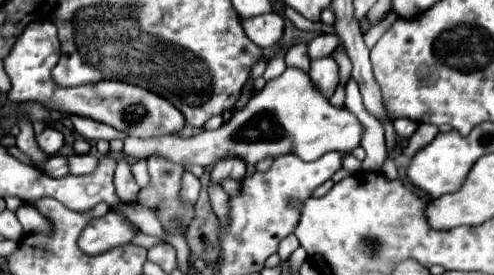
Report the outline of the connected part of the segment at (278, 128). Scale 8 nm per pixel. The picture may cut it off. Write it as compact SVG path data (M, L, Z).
M286 67L286 71L270 79L264 89L256 91L246 107L238 109L228 123L224 123L216 131L200 131L194 137L182 139L176 135L152 137L152 139L124 139L124 155L130 157L150 157L162 155L176 163L196 163L196 165L210 165L216 163L220 157L236 153L244 157L248 163L258 163L264 157L278 157L282 153L296 153L304 161L316 161L328 151L346 151L350 153L362 141L364 127L356 119L352 111L346 107L334 107L330 101L320 93L316 83L310 75L296 67Z

